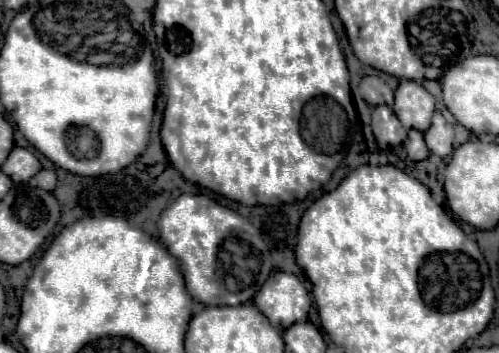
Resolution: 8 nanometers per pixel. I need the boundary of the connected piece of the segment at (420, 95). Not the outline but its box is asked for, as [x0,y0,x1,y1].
[393,79,435,131]

